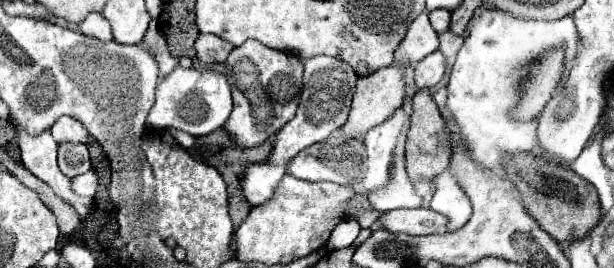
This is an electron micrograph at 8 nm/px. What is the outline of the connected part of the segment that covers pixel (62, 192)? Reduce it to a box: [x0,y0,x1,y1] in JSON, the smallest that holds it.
[22,132,94,218]

